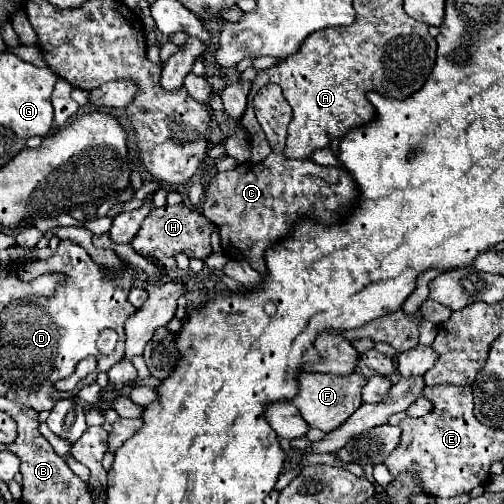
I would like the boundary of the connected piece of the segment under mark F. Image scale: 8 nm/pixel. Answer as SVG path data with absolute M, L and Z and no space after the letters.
M302 372L298 376L298 382L300 382L300 394L292 400L292 404L300 410L302 418L312 428L332 432L340 424L344 424L362 404L362 388L366 384L366 378L358 372L354 372L350 376L332 376L332 374L322 374L322 372Z

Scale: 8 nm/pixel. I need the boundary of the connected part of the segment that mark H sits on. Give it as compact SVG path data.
M166 204L162 208L154 208L154 212L150 212L150 216L146 216L146 220L142 222L142 226L138 230L138 236L130 244L142 256L164 262L166 272L170 272L176 268L174 254L178 254L178 252L184 252L190 258L206 260L212 252L210 232L212 232L212 222L206 216L202 216L198 210L192 210L184 204L180 204L180 206Z

